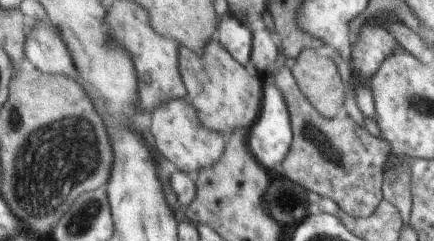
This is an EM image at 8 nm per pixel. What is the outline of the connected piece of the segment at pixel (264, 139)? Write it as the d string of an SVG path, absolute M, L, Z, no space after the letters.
M265 76L262 79L264 84L263 107L259 120L249 129L248 144L250 145L252 154L265 165L269 171L282 171L282 163L285 161L294 142L291 114L281 90L274 82L274 77Z

